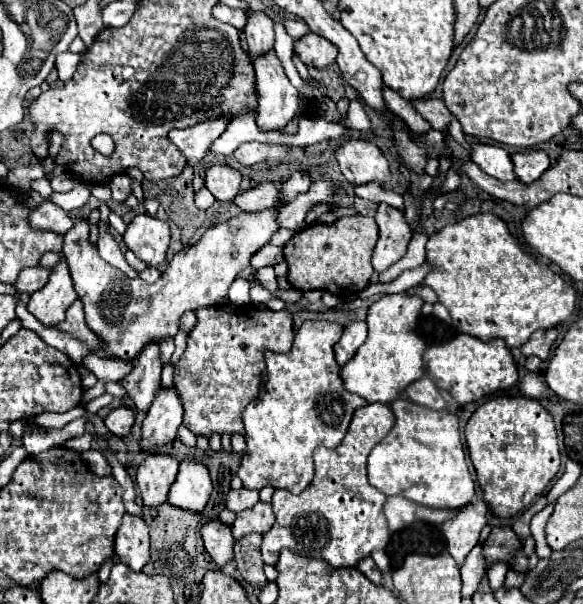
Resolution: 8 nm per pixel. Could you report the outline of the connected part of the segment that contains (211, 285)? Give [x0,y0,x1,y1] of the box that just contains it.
[61,199,283,361]

